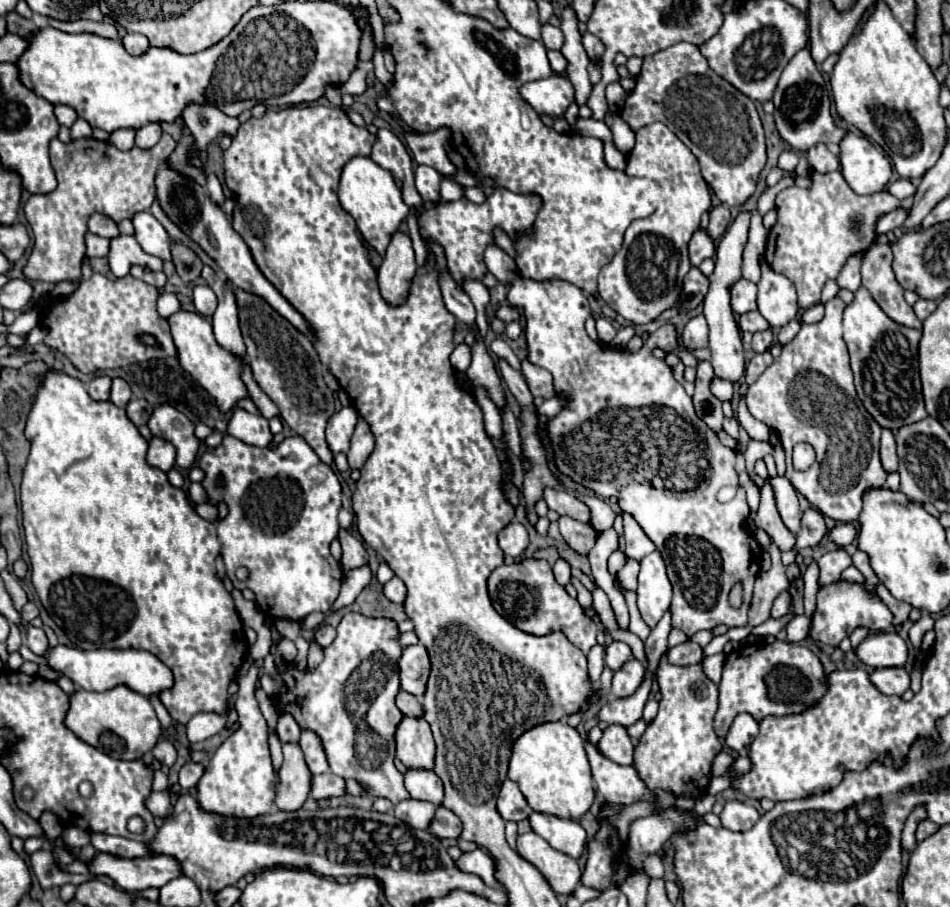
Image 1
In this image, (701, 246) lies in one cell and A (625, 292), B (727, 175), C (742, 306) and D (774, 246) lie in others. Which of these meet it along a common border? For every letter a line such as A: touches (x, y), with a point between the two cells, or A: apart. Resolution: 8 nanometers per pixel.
A: touches (687, 247)
B: apart
C: apart
D: apart

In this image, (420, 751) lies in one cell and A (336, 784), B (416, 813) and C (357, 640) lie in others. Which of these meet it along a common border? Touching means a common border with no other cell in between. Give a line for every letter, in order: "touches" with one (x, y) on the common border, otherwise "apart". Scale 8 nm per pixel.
A: apart
B: apart
C: touches (393, 735)

